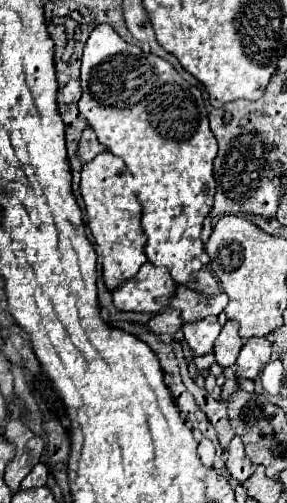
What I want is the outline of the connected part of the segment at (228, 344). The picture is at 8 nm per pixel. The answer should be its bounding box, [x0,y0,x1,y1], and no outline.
[213,321,243,369]

